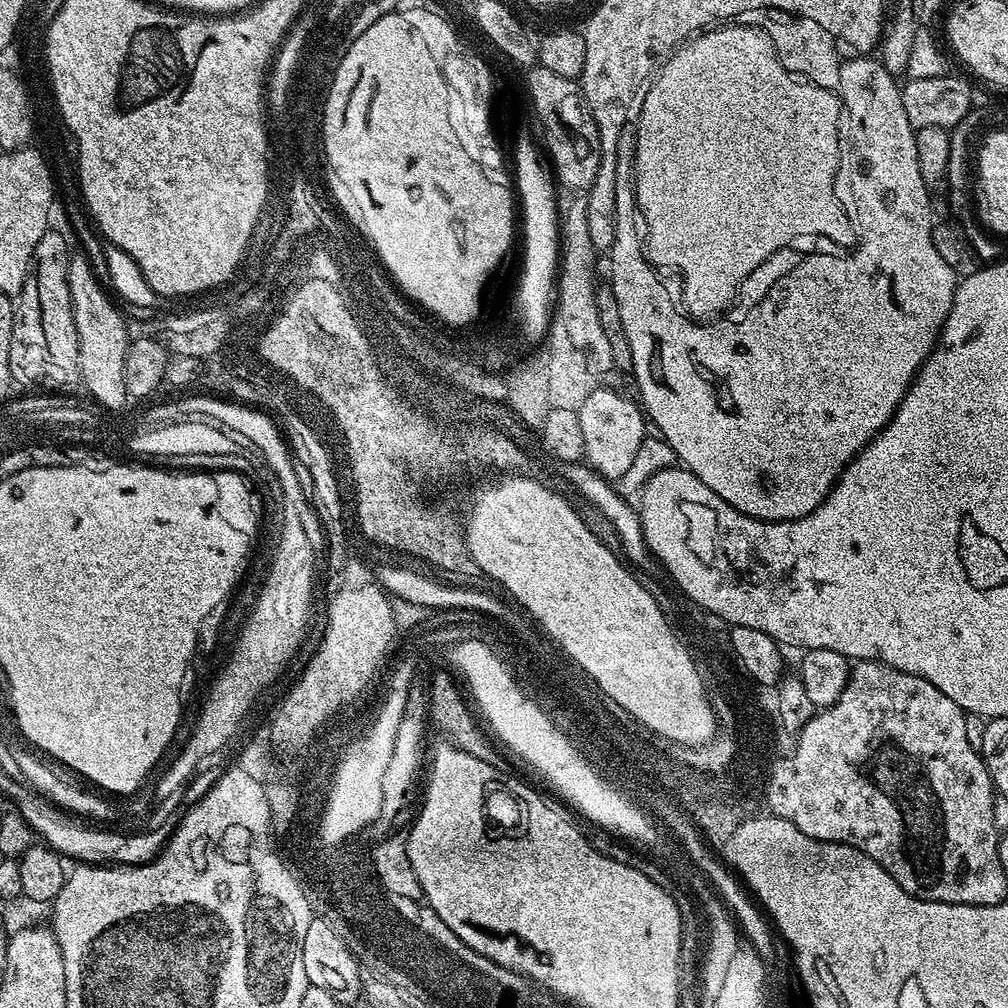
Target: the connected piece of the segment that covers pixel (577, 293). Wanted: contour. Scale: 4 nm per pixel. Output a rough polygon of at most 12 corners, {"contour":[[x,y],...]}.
{"contour":[[587,195],[563,205],[550,390],[577,411],[613,371]]}

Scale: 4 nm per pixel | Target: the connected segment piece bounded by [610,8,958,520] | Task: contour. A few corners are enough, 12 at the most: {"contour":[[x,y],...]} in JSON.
{"contour":[[746,10],[840,98],[851,255],[697,322],[642,247],[618,134],[612,277],[677,461],[796,520],[890,422],[958,277],[897,77]]}

